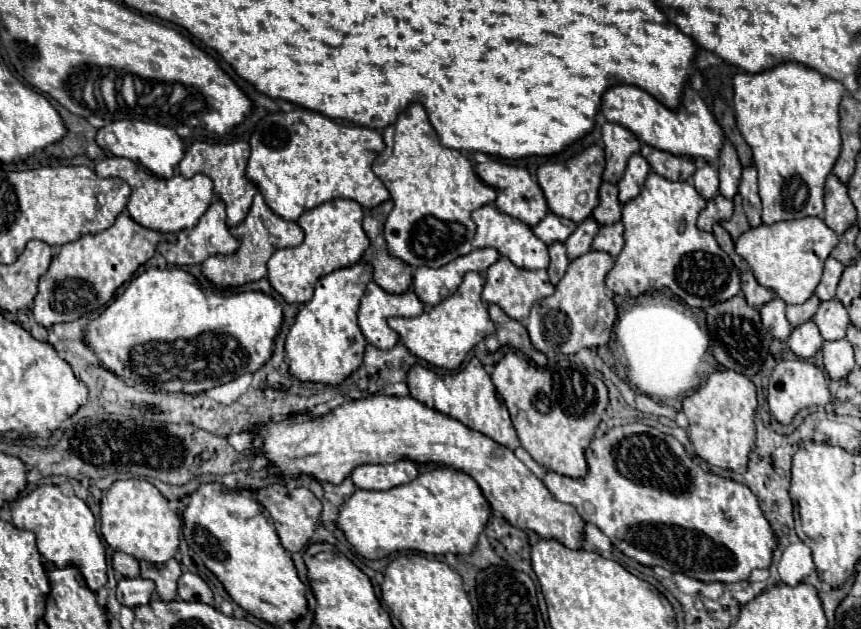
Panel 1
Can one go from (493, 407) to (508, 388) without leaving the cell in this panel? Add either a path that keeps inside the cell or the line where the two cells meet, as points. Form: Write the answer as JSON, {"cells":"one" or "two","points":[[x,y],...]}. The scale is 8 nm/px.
{"cells":"two","points":[[490,372],[491,380],[499,393],[500,399],[506,404],[511,422],[517,431],[520,447]]}

